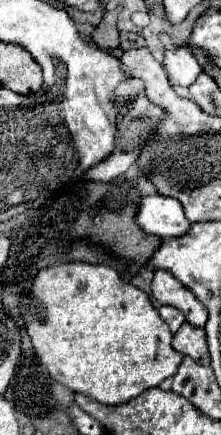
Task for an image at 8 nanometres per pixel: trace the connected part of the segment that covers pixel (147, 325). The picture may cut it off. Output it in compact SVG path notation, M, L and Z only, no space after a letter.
M63 262L39 270L31 282L31 290L19 294L17 312L25 322L35 356L47 374L69 390L87 394L107 406L129 402L141 392L159 386L175 374L183 360L183 356L171 348L171 330L153 308L149 296L107 266Z

